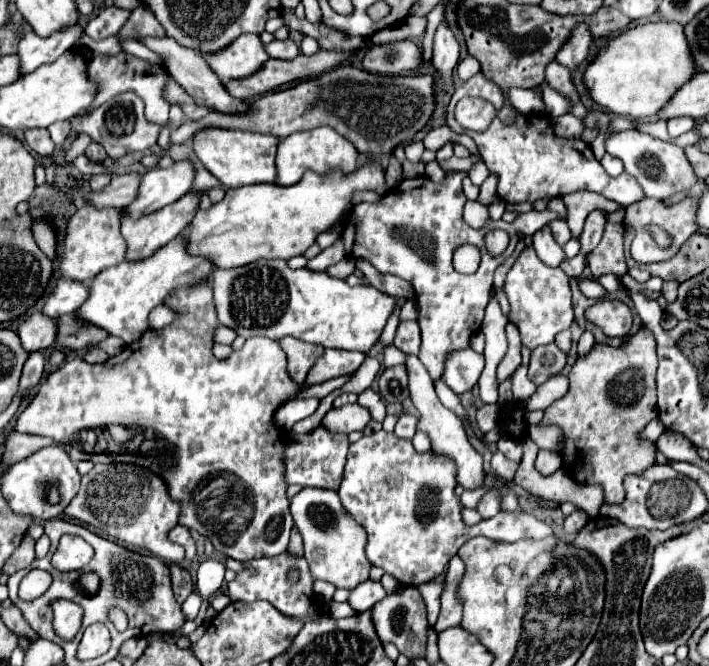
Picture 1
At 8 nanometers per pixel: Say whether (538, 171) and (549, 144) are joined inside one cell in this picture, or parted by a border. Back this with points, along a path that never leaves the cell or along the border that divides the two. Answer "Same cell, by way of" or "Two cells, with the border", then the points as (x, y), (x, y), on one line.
Same cell, by way of (553, 159)

